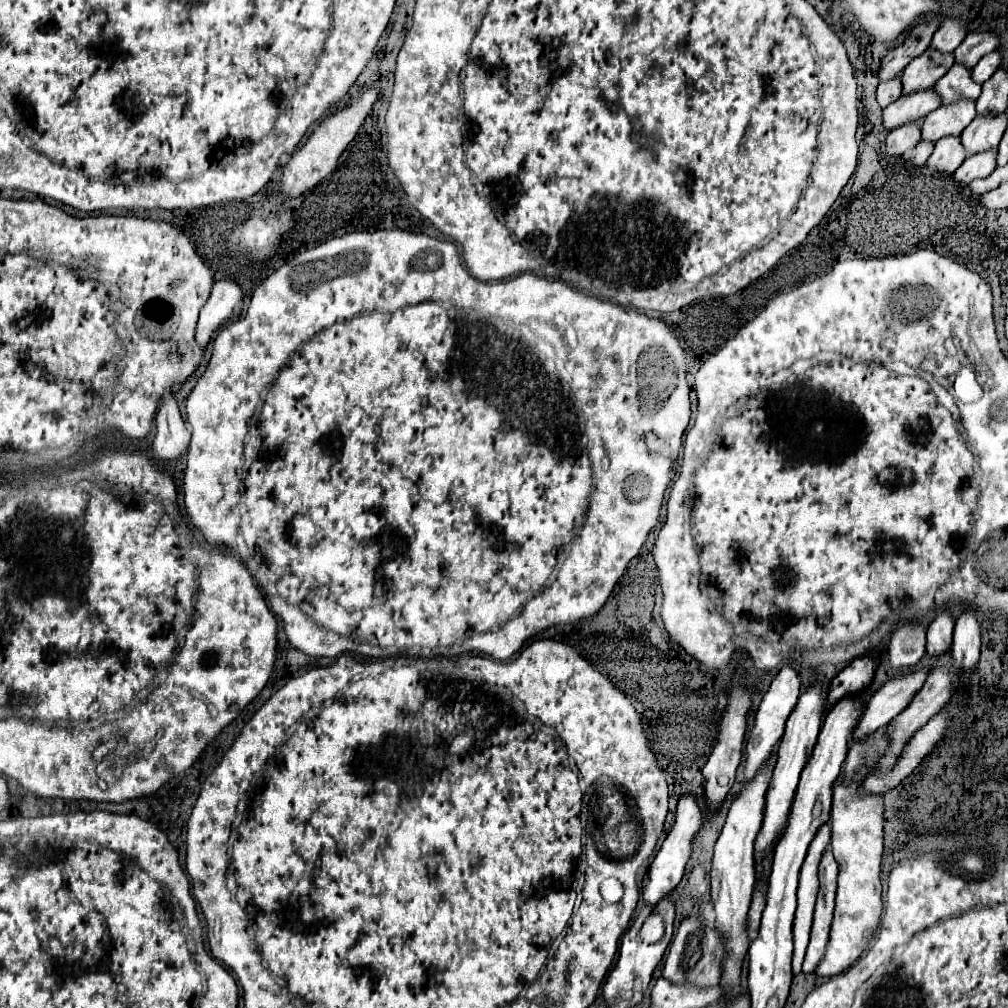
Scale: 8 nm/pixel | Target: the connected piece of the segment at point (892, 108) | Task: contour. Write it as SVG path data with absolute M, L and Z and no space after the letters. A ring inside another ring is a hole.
M934 88L904 94L896 102L892 102L890 106L884 108L884 126L888 130L892 130L910 120L924 118L928 112L932 112L940 104L942 104L942 98Z

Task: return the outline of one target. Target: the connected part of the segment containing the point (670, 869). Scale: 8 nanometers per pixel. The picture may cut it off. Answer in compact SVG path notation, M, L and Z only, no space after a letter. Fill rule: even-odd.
M694 792L682 794L678 800L678 806L676 806L674 824L672 824L660 852L652 860L652 866L646 874L646 878L642 880L642 896L644 896L646 904L654 906L662 896L670 894L678 886L678 882L684 876L684 868L690 860L690 854L692 854L692 842L694 842L698 830L704 826L704 822L706 822L706 810L698 810L698 796Z

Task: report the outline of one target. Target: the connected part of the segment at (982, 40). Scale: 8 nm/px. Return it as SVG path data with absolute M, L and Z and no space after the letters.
M976 30L976 32L970 32L964 42L954 50L954 56L956 56L956 62L962 62L962 64L968 64L968 66L976 66L978 60L996 50L1000 46L1000 36L994 34L994 32L984 32L984 30Z

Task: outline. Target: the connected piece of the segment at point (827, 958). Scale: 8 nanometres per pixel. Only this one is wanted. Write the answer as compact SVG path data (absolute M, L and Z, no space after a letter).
M838 786L832 798L832 852L840 866L836 910L830 940L816 974L830 978L850 968L868 946L882 912L880 860L882 860L882 794L878 798L854 798L854 786Z

